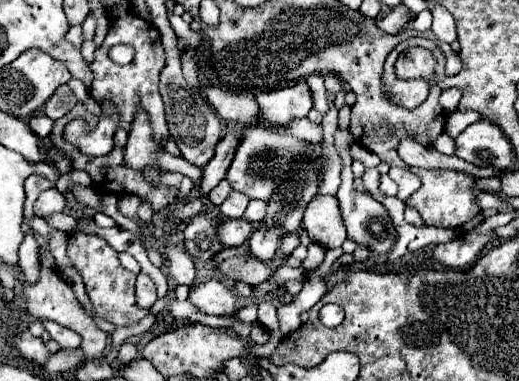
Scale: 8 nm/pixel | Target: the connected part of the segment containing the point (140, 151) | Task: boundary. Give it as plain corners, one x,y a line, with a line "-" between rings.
145,112
135,114
133,130
129,132
129,140
125,146
123,162
127,168
143,170
151,162
159,162
165,170
181,172
193,180
193,198
201,198
201,168
189,164
185,158
175,158
165,150
157,148
157,142
151,138
151,126

